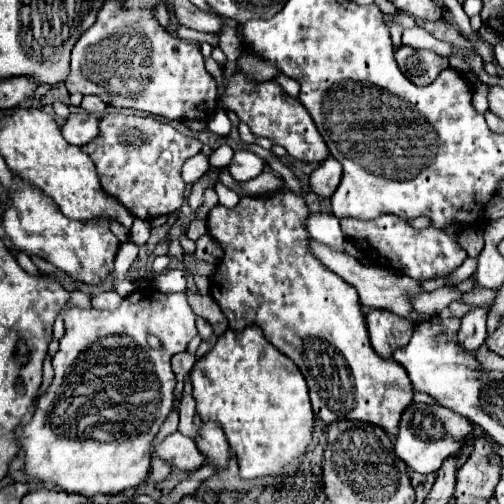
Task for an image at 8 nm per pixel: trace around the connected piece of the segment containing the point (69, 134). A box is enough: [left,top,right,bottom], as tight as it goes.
[62,112,100,146]

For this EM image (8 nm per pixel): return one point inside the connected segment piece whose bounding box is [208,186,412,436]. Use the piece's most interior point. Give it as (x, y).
(268, 277)

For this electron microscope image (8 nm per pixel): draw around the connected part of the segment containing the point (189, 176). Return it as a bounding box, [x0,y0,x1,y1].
[182,154,210,184]

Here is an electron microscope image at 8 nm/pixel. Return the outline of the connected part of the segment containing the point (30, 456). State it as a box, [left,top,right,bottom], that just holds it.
[16,288,198,496]

